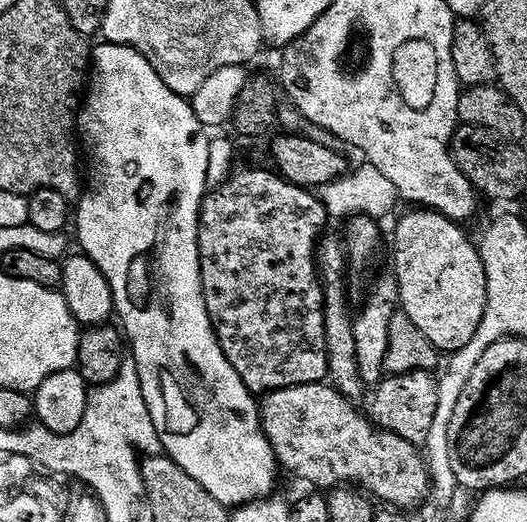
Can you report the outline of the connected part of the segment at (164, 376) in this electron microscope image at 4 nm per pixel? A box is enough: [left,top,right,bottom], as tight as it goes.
[76,43,280,506]

